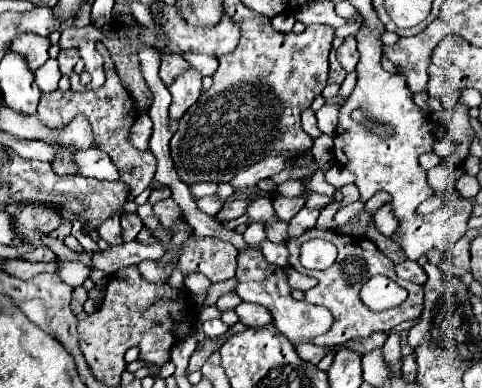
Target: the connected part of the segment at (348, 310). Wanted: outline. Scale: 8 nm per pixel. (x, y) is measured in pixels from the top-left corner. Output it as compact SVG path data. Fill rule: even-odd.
M313 228L313 230L305 232L305 236L299 236L297 240L287 242L287 246L289 246L289 254L291 254L291 266L293 266L297 272L301 272L301 274L315 276L315 278L319 280L319 284L317 284L315 288L311 288L311 290L305 292L305 300L311 302L311 304L321 304L321 306L329 308L329 310L333 312L333 316L335 316L335 322L333 322L331 330L329 330L327 334L315 338L315 340L311 340L313 344L317 344L317 346L335 346L335 344L343 344L343 342L347 342L347 340L367 338L367 336L371 336L371 334L375 334L375 332L387 332L387 330L395 328L397 324L401 324L401 322L405 322L405 320L411 320L411 318L421 316L421 310L423 310L423 286L401 280L401 278L395 274L393 262L391 262L385 254L381 254L381 252L377 250L377 246L375 246L371 240L367 240L365 236L363 236L363 238L359 238L359 236L353 238L353 236L347 236L347 234ZM311 238L323 238L323 240L329 240L329 242L333 242L333 244L337 246L339 256L337 256L337 260L335 260L335 264L333 264L331 268L327 268L327 270L307 270L307 268L303 268L303 266L297 266L297 254L299 254L299 250L301 250L301 244L307 242L307 240L311 240ZM373 274L385 274L385 276L389 276L393 282L399 282L399 286L403 286L405 290L409 290L407 300L405 300L401 306L393 308L393 310L383 310L383 312L373 312L373 310L369 310L369 308L359 300L359 290L361 290L361 286L363 286Z

